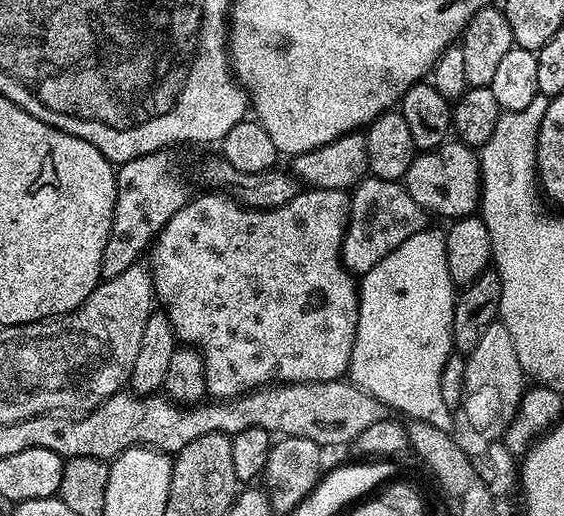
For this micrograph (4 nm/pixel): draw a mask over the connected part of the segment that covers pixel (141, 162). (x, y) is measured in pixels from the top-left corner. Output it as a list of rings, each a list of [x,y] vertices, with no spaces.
[[[162,150],[128,160],[116,169],[117,197],[107,246],[103,246],[101,275],[106,280],[123,274],[138,263],[141,251],[152,245],[156,235],[173,215],[191,199],[191,191],[181,177],[176,151]]]

